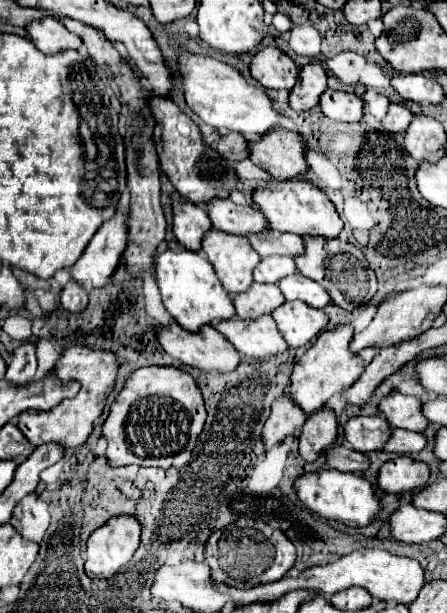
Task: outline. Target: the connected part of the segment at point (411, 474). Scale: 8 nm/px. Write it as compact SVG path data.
M402 455L382 465L378 483L388 493L404 493L424 487L428 477L430 477L430 469L426 463Z

